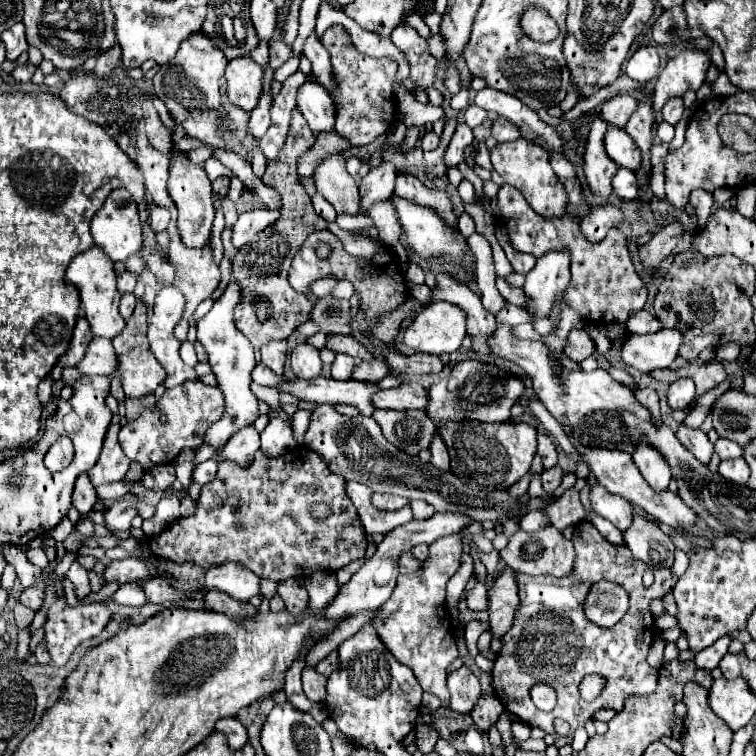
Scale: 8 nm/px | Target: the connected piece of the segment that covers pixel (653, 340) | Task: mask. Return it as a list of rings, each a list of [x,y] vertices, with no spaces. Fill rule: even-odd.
[[[658,330],[654,334],[628,334],[622,340],[620,356],[626,366],[642,372],[656,368],[668,368],[682,344],[682,334],[678,330]]]

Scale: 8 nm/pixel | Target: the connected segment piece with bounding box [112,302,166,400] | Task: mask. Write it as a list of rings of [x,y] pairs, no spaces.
[[[136,302],[134,314],[126,320],[124,330],[120,332],[118,338],[112,340],[114,350],[116,350],[116,358],[118,358],[118,372],[120,372],[122,388],[124,388],[126,398],[130,398],[130,400],[136,400],[136,398],[144,398],[148,394],[154,394],[154,390],[166,378],[164,368],[158,364],[158,360],[150,352],[150,344],[148,344],[148,338],[146,338],[146,326],[148,326],[146,306],[144,306],[144,302]]]

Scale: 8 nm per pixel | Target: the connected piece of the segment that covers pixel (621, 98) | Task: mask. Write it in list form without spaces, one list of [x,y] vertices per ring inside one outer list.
[[[618,94],[616,98],[612,98],[606,104],[602,104],[602,118],[608,124],[624,128],[626,122],[630,120],[630,116],[636,110],[638,110],[638,100],[634,96],[630,96],[630,94]]]

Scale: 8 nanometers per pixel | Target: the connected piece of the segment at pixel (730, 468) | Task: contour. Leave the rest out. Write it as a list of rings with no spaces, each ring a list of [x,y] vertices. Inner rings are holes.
[[[730,458],[730,460],[722,460],[720,468],[718,468],[720,476],[734,482],[734,484],[746,484],[748,476],[750,476],[750,468],[744,462],[744,458]]]

